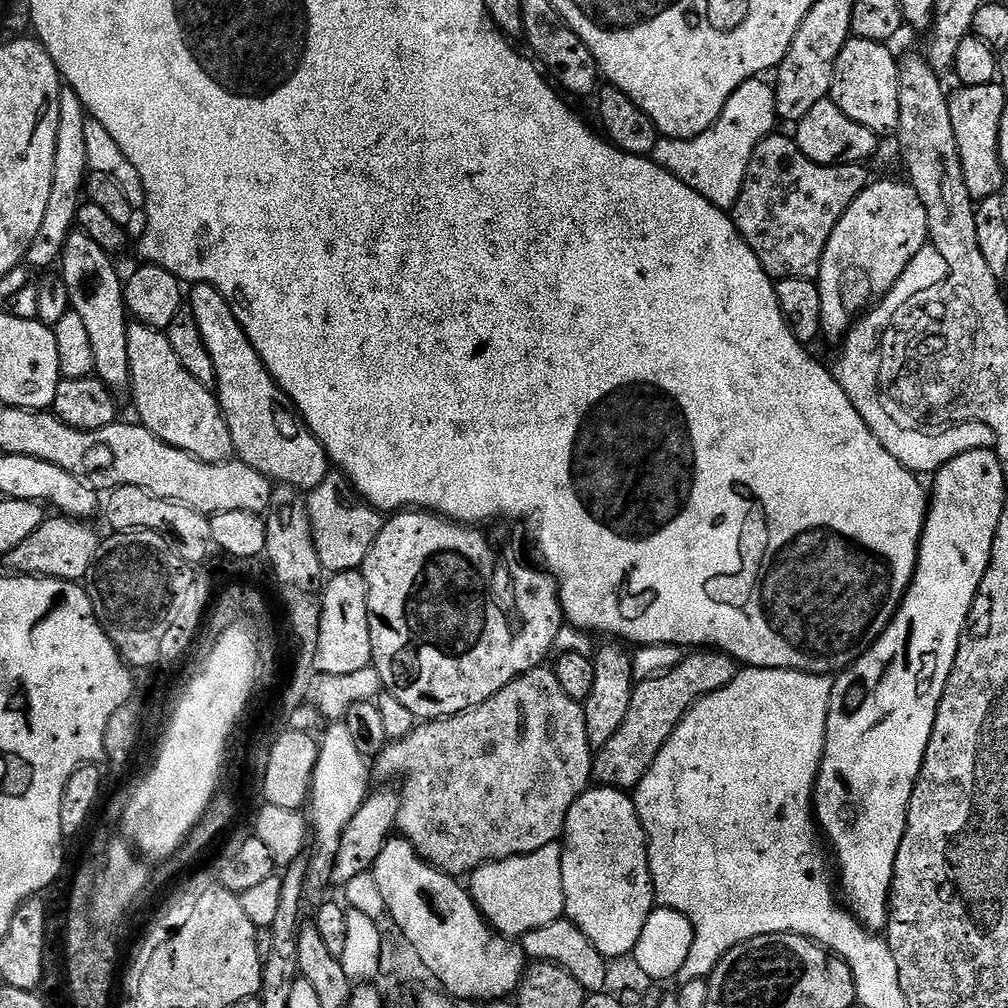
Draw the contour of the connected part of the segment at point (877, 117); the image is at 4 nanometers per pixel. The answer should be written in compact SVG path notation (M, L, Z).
M849 38L846 46L838 54L838 62L834 66L834 78L830 99L836 103L838 110L846 114L846 118L854 118L858 126L866 126L866 130L881 138L895 137L898 130L898 74L900 66L897 53L891 52L888 44L879 44L869 40Z

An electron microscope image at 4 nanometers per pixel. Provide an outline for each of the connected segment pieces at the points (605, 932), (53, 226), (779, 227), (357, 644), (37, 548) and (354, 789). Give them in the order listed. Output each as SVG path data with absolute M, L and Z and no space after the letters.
M592 786L570 806L562 837L562 890L564 916L594 942L605 958L635 953L642 926L654 911L654 893L648 872L648 841L636 813L635 799L627 791Z
M63 85L59 98L58 139L55 143L54 175L51 182L49 205L46 206L45 217L42 218L41 229L31 243L25 256L25 263L36 268L52 267L59 261L64 252L68 235L75 227L78 209L82 203L82 195L87 183L89 172L86 162L85 122L88 119L84 104L77 92L68 85Z
M771 134L757 146L750 158L749 169L746 170L745 183L741 188L741 194L735 205L730 209L730 215L736 222L736 228L740 232L740 237L749 244L756 252L756 257L762 262L762 266L767 270L768 275L777 281L789 280L790 278L802 278L803 280L816 280L820 274L822 266L822 254L826 250L826 242L830 242L830 234L834 234L834 226L838 226L838 222L842 218L842 214L846 214L846 210L854 202L854 198L858 198L858 194L863 188L868 187L870 183L870 175L868 176L867 167L864 164L819 164L810 158L806 158L806 154L802 154L802 150L796 145L795 139L791 135L778 136L779 134Z
M359 569L333 573L325 583L321 598L321 624L314 664L317 675L344 675L371 665L368 587Z
M63 514L53 515L22 542L22 546L14 546L6 557L13 573L21 576L42 576L50 580L83 581L87 576L90 566L94 562L94 554L98 550L101 537L91 528L91 523L83 522L75 518L69 518Z
M344 722L329 723L327 728L328 733L325 734L324 740L322 736L322 739L319 741L320 753L318 754L316 769L312 775L312 790L310 793L310 809L312 808L310 832L313 837L316 835L316 849L313 850L312 856L310 855L308 860L308 874L312 878L316 878L316 876L331 877L332 864L336 861L342 834L346 830L350 818L354 818L354 814L358 814L358 810L370 795L370 787L368 788L369 761L354 746L353 736L350 735L346 724Z

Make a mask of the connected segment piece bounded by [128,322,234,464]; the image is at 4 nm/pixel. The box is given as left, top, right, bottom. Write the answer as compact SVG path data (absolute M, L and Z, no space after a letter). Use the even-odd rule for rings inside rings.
M139 322L129 323L128 349L132 379L130 393L140 415L137 416L139 423L162 438L162 442L202 462L224 464L233 459L230 430L219 399L213 389L202 386L186 374L186 366L178 362L178 354L174 354L167 335L158 328L147 328Z

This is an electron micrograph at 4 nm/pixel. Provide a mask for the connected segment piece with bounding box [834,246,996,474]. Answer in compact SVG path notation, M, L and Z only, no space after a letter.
M931 246L924 247L912 259L910 266L906 266L896 285L884 295L884 299L849 328L847 336L842 341L844 349L836 360L836 368L834 367L836 380L842 386L842 390L846 390L850 402L854 402L858 414L862 414L866 426L870 426L870 430L882 442L882 446L886 446L886 450L890 450L890 454L894 454L894 458L898 458L902 466L917 474L935 474L942 466L946 466L946 462L958 458L958 454L966 454L979 448L992 448L996 442L996 435L992 433L990 426L981 421L976 424L954 426L952 432L944 432L940 440L928 440L928 436L912 436L912 428L900 428L900 408L896 408L896 404L888 400L888 392L880 388L880 376L888 372L888 364L884 364L886 354L881 354L878 350L878 337L888 316L892 316L892 311L899 304L904 304L904 300L908 300L912 292L920 292L920 288L930 288L933 283L939 283L942 278L947 277L947 274L946 261L938 254L938 250Z

